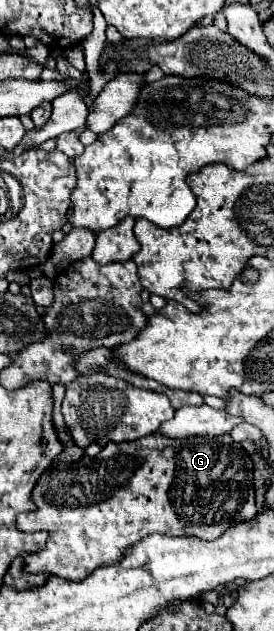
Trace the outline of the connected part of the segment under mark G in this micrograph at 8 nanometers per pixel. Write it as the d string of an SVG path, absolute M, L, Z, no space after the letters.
M150 434L150 438L138 438L138 442L110 442L94 458L84 456L74 464L52 464L38 478L32 490L32 502L36 510L20 514L16 526L22 532L46 530L50 538L44 550L24 558L22 570L26 574L48 574L64 580L84 580L96 566L118 560L128 546L148 534L160 532L214 540L228 526L250 520L258 512L254 504L252 460L230 434L208 438L192 436L184 440Z

